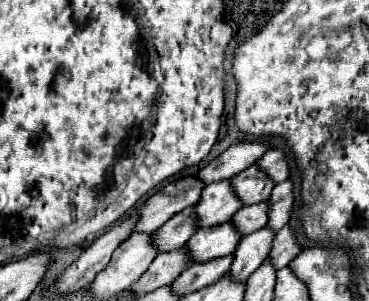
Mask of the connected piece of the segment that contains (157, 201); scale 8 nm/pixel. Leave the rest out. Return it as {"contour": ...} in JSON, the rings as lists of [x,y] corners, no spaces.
{"contour":[[[185,176],[169,182],[161,192],[155,192],[141,206],[141,220],[135,232],[155,232],[177,212],[199,202],[205,182],[199,176]]]}

